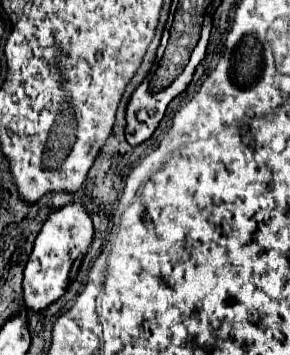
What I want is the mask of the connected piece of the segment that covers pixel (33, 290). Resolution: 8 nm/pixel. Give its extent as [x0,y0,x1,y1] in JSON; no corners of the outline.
[23,203,93,313]

